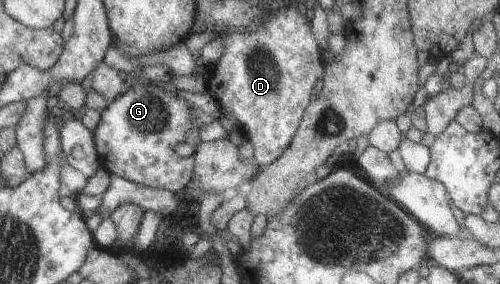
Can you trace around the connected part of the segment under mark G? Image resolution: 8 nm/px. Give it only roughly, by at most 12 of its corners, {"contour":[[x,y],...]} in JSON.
{"contour":[[140,80],[101,111],[102,167],[182,195],[193,105]]}

